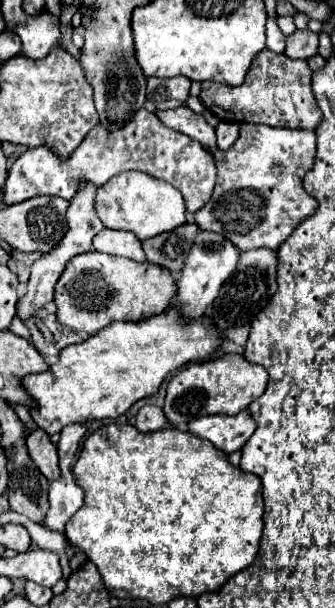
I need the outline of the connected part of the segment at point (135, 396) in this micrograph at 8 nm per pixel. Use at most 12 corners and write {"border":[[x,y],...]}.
{"border":[[178,304],[116,322],[22,380],[50,436],[122,416],[220,348]]}

